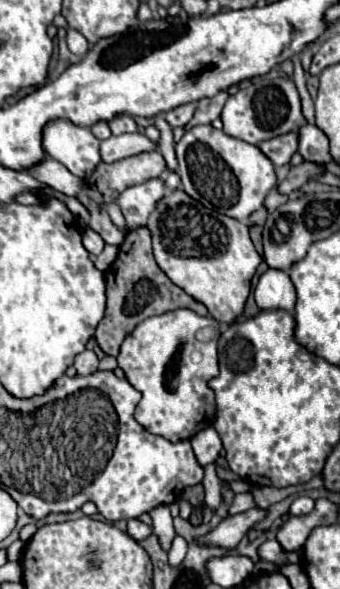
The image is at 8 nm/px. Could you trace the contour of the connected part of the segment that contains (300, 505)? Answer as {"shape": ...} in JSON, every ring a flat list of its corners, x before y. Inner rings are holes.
{"shape":[[306,495,296,497,296,499,292,501,292,505,290,505,290,513,292,513,292,515,306,515,306,513,310,513,312,509,314,509,314,501,312,501,310,497,306,497]]}

